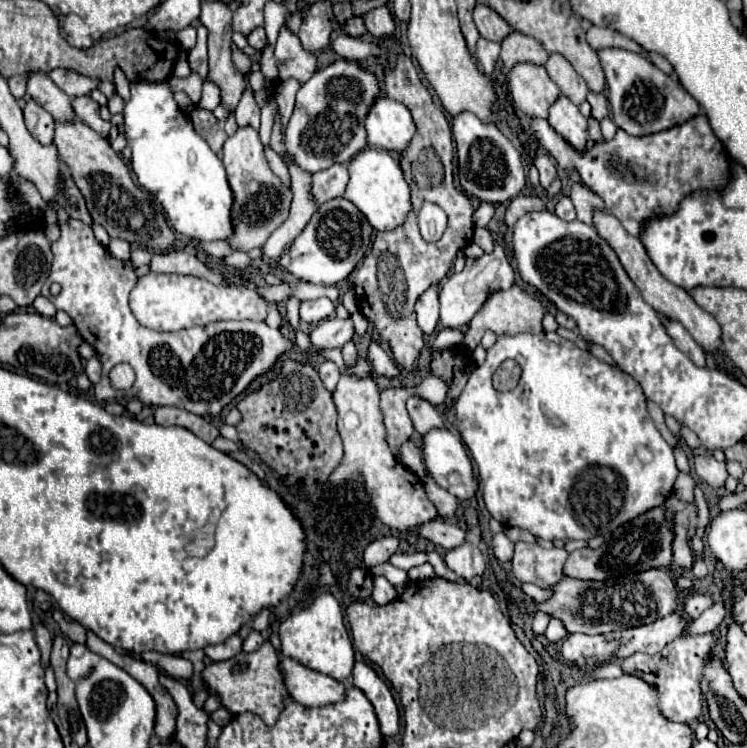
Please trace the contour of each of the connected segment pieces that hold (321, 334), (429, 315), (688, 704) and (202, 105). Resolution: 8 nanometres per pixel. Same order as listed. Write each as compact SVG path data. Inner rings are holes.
M330 317L328 321L320 321L312 333L310 333L310 339L314 343L316 349L312 351L306 351L308 355L316 355L318 347L342 347L346 341L350 341L352 337L356 335L356 329L354 329L354 323L352 323L352 317L348 319L338 319L338 317Z
M430 285L428 291L416 301L416 317L420 329L430 335L438 325L438 313L440 313L440 301L438 301L438 289L440 285Z
M704 633L698 637L678 637L676 641L668 643L660 653L656 655L644 655L644 653L634 653L628 659L622 659L622 671L628 675L636 675L644 681L648 681L656 691L658 691L658 709L660 713L678 723L694 723L694 719L702 711L702 695L700 695L700 675L702 675L702 663L706 655L712 651L716 643L716 637L712 633Z
M206 79L204 85L202 85L202 99L200 99L200 103L196 105L196 109L214 111L214 109L218 107L218 103L220 103L220 91L218 91L218 87L216 87L214 83L210 83L210 81Z

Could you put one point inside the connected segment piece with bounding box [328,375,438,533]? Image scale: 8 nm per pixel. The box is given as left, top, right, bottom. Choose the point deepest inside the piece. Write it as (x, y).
(400, 501)

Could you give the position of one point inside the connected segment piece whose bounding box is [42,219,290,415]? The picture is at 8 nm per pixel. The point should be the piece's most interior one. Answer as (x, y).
(201, 369)

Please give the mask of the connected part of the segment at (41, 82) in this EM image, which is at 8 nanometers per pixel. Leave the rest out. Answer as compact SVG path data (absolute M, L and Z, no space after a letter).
M44 73L30 77L28 93L54 117L54 121L70 123L76 119L76 113L72 113L72 99L64 91L60 91Z

